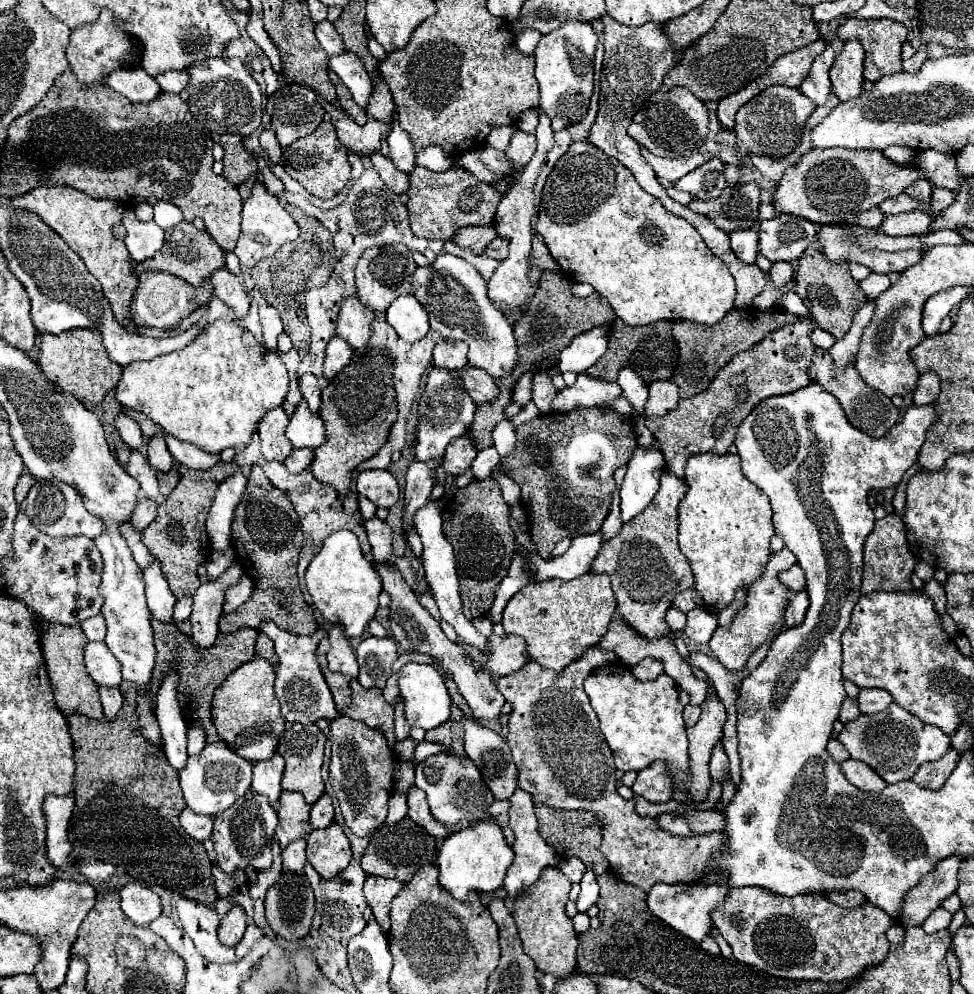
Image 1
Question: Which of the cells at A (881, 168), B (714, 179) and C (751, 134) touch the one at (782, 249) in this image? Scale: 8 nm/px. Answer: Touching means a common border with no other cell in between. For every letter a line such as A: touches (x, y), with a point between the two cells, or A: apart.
A: touches (798, 216)
B: apart
C: apart

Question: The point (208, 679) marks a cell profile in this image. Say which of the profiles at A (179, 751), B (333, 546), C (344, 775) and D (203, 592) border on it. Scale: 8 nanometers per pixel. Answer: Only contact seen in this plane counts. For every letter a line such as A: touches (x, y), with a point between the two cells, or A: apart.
A: touches (177, 698)
B: apart
C: apart
D: touches (204, 649)

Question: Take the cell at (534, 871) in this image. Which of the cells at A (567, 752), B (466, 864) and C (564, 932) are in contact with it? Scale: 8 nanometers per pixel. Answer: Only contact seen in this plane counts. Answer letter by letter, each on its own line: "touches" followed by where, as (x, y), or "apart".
A: touches (528, 792)
B: touches (509, 866)
C: touches (535, 882)

